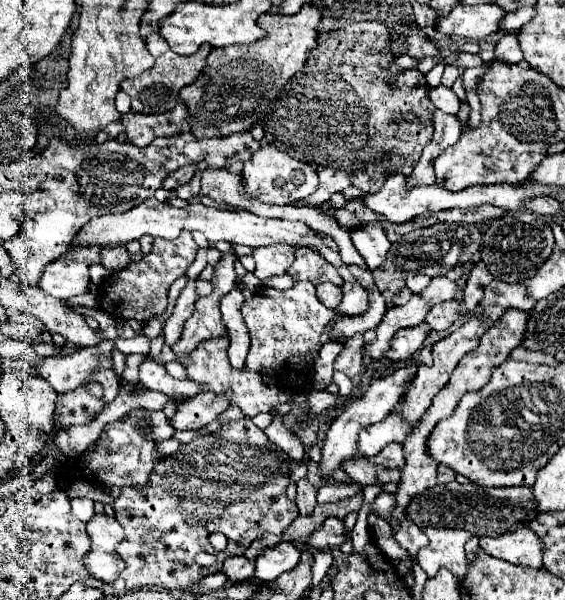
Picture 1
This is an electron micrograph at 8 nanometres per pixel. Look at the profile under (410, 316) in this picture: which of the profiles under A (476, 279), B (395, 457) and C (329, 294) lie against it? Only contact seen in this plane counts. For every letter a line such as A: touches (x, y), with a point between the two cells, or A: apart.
A: apart
B: apart
C: apart

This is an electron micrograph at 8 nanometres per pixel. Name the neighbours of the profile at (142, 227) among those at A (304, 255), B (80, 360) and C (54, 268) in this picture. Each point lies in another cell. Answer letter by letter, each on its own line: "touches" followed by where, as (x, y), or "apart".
A: touches (319, 254)
B: apart
C: touches (87, 245)

